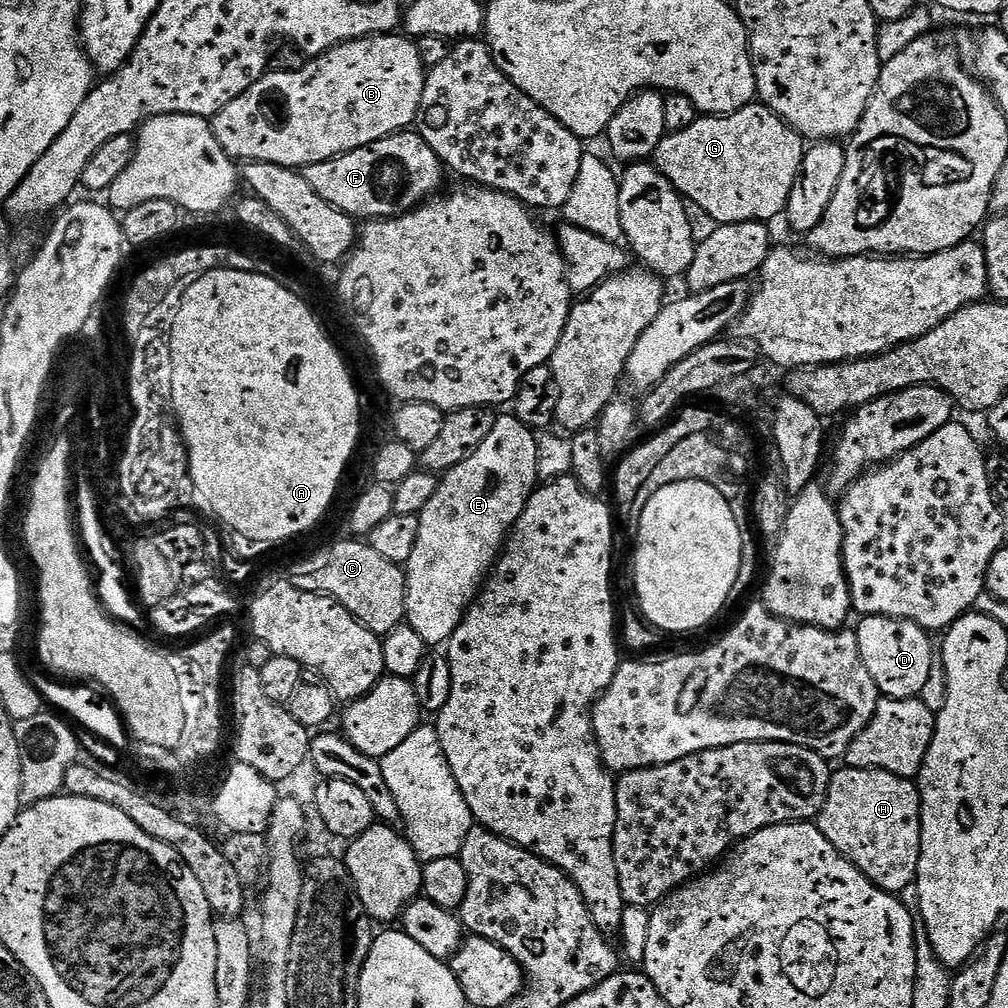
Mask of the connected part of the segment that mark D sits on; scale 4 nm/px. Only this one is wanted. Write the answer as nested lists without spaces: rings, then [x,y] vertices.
[[[866,616],[854,628],[858,638],[858,650],[862,654],[862,662],[866,662],[866,670],[870,670],[870,678],[878,686],[881,697],[889,700],[915,700],[920,691],[930,682],[932,665],[933,637],[922,626],[902,618],[886,618],[885,616]]]

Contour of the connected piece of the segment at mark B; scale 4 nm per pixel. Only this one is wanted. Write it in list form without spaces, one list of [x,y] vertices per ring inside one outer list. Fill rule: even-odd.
[[[381,34],[379,36],[367,36],[357,40],[348,40],[344,44],[334,46],[328,52],[323,52],[320,56],[309,59],[305,68],[300,68],[297,72],[275,72],[269,71],[258,82],[246,90],[230,106],[226,106],[217,116],[211,117],[210,123],[214,130],[214,138],[222,146],[222,150],[237,162],[251,162],[261,160],[277,164],[283,168],[294,168],[303,170],[311,164],[321,164],[327,160],[333,160],[336,156],[346,154],[350,150],[358,150],[362,146],[370,146],[370,142],[378,142],[382,138],[392,136],[395,132],[403,132],[411,129],[417,123],[420,115],[420,103],[422,102],[422,90],[424,89],[424,77],[426,69],[422,58],[418,54],[415,43],[404,34]]]

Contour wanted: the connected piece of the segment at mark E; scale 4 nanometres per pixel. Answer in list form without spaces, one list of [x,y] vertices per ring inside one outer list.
[[[515,414],[497,415],[494,430],[486,442],[474,450],[466,462],[458,462],[449,472],[443,473],[434,498],[419,514],[418,542],[414,554],[406,565],[408,577],[407,627],[418,630],[429,646],[447,645],[448,639],[458,630],[477,596],[482,591],[486,577],[493,571],[502,549],[512,531],[512,525],[522,514],[526,502],[538,487],[538,436],[521,422]]]

